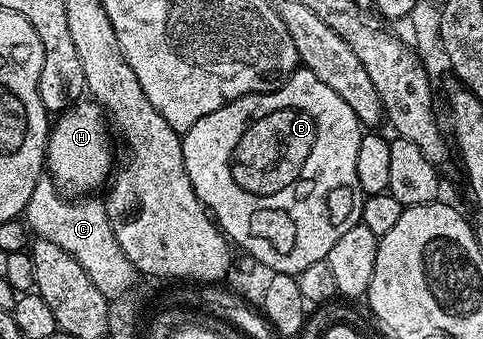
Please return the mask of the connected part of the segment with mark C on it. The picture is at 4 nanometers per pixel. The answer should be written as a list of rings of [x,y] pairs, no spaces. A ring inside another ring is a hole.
[[[43,176],[32,191],[32,200],[28,200],[24,211],[24,221],[35,235],[50,240],[59,248],[64,248],[84,272],[88,272],[88,280],[100,288],[107,300],[116,299],[135,289],[136,271],[132,260],[124,256],[124,248],[116,244],[116,236],[112,232],[112,224],[108,220],[105,201],[94,196],[82,196],[71,200],[67,195],[54,187],[49,176]]]

